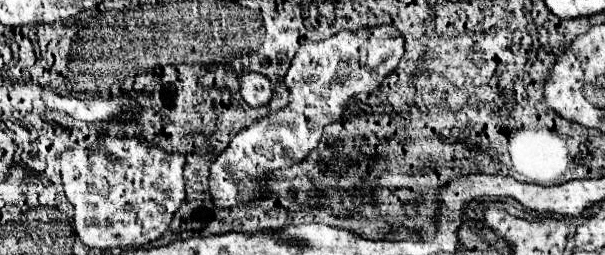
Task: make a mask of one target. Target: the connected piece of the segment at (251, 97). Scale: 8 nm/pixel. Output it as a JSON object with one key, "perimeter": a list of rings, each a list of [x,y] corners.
{"perimeter":[[[244,73],[239,76],[240,94],[250,107],[266,107],[272,99],[272,83],[264,75]]]}

